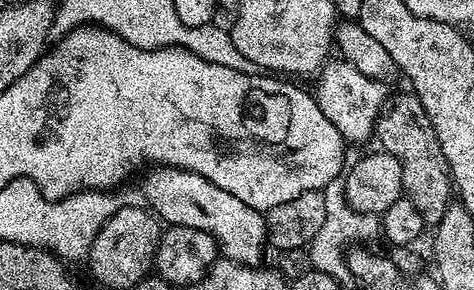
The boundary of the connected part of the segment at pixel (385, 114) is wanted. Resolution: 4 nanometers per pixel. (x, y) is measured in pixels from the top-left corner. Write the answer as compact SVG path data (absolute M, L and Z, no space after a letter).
M405 91L399 97L391 96L388 104L378 114L378 124L376 126L376 141L380 144L381 152L390 153L400 163L400 175L402 176L402 191L405 197L415 205L416 211L422 214L422 223L426 227L436 227L444 215L444 211L452 204L452 184L449 165L444 159L444 154L440 149L440 142L436 139L436 127L432 127L432 119L428 111L424 111L424 103L415 97L413 92Z

